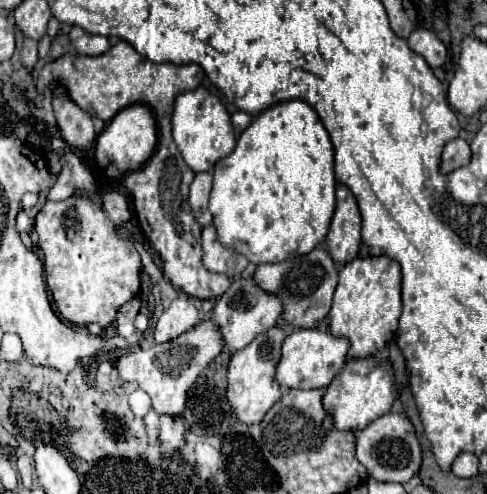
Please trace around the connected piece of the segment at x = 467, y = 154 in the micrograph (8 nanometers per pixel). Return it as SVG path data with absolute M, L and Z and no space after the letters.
M455 138L445 144L441 154L441 174L451 174L455 168L465 166L471 160L471 148L463 138Z

